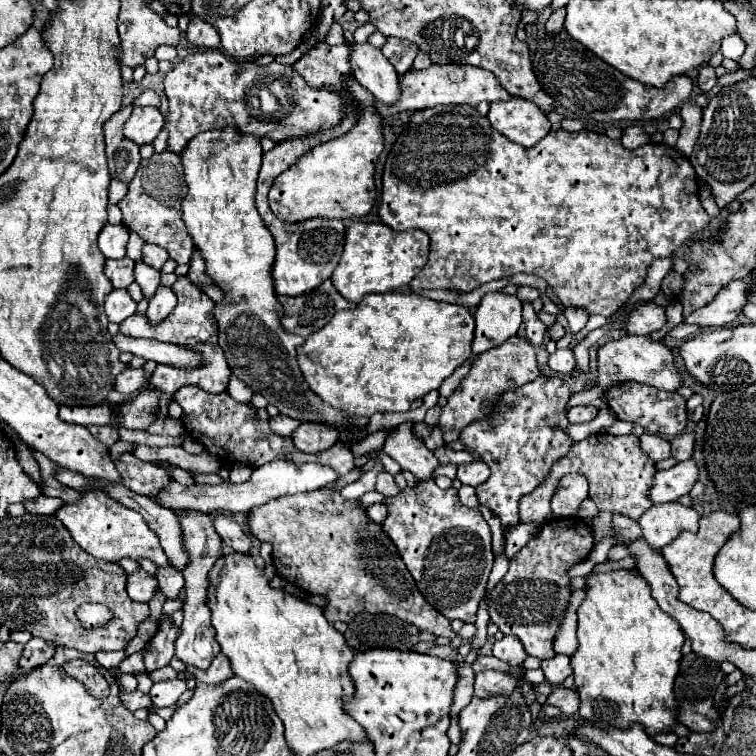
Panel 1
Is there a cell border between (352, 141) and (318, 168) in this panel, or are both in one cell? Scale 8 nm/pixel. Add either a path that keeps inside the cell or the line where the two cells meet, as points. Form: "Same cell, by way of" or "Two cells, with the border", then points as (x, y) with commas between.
Same cell, by way of (321, 167)

